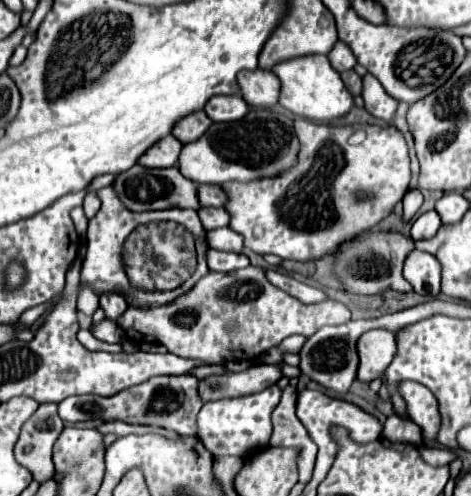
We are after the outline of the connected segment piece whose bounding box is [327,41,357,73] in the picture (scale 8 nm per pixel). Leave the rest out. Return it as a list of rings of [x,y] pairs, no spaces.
[[[343,41],[335,43],[335,51],[331,51],[331,55],[327,55],[327,57],[329,57],[333,69],[339,71],[339,73],[343,73],[347,69],[353,69],[353,65],[357,63],[353,53],[351,53],[351,49]]]

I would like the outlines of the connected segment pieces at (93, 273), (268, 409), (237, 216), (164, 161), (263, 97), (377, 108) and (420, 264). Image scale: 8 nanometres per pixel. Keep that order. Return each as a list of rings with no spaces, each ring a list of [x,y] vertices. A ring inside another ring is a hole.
[[[105,187],[97,191],[99,199],[101,199],[101,209],[99,213],[89,221],[89,231],[86,233],[87,252],[83,267],[81,267],[81,283],[89,283],[93,287],[93,291],[97,295],[101,293],[121,293],[127,295],[133,291],[131,281],[127,279],[123,261],[121,261],[121,249],[125,239],[129,237],[131,231],[135,231],[139,225],[143,223],[153,223],[153,221],[175,221],[179,225],[183,225],[187,231],[191,231],[191,235],[195,235],[195,251],[197,251],[197,267],[195,273],[191,275],[191,283],[195,285],[203,275],[209,273],[207,263],[205,263],[205,251],[207,251],[207,243],[205,243],[205,229],[197,217],[195,209],[167,209],[167,211],[145,211],[145,213],[133,213],[129,209],[123,207],[123,203],[119,199],[115,199],[115,191],[113,187]]]
[[[275,384],[253,395],[205,403],[197,417],[199,439],[213,455],[245,457],[251,449],[267,447],[271,437],[271,413],[278,405],[281,394],[282,390]]]
[[[295,119],[295,135],[299,139],[299,165],[279,179],[257,179],[255,183],[223,183],[227,191],[227,213],[231,215],[229,227],[243,237],[243,245],[255,253],[273,253],[281,259],[313,261],[331,255],[343,239],[351,239],[363,231],[373,229],[385,219],[397,201],[403,199],[411,181],[409,151],[405,137],[395,127],[379,125],[317,125],[305,119]],[[355,193],[373,193],[373,199],[357,201]]]
[[[167,135],[167,139],[159,139],[159,143],[155,143],[155,147],[151,147],[151,151],[147,151],[145,155],[139,157],[139,165],[143,165],[143,167],[173,167],[179,159],[181,147],[183,145],[173,135]]]
[[[241,71],[237,77],[237,83],[241,87],[241,95],[249,105],[261,105],[269,107],[275,105],[279,99],[281,83],[273,71]]]
[[[369,73],[363,77],[361,97],[365,101],[365,109],[371,115],[375,115],[379,119],[385,119],[385,121],[393,119],[395,109],[397,109],[397,101],[391,99],[391,95],[387,95],[385,89],[381,87],[381,83],[375,77],[371,77]]]
[[[413,249],[403,265],[403,277],[411,283],[413,291],[419,295],[437,297],[441,283],[441,265],[431,253]]]

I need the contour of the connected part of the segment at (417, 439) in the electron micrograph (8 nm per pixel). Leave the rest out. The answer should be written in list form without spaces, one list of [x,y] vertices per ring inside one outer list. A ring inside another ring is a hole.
[[[389,415],[385,425],[383,425],[383,437],[389,441],[399,441],[399,443],[411,443],[415,447],[423,445],[423,435],[421,427],[417,423],[411,423],[399,415]]]

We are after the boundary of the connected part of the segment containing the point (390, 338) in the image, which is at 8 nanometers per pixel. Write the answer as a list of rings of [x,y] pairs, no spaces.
[[[373,329],[367,331],[363,337],[357,339],[357,353],[359,353],[359,381],[373,381],[383,377],[385,369],[389,367],[391,359],[395,357],[397,341],[395,333]]]

